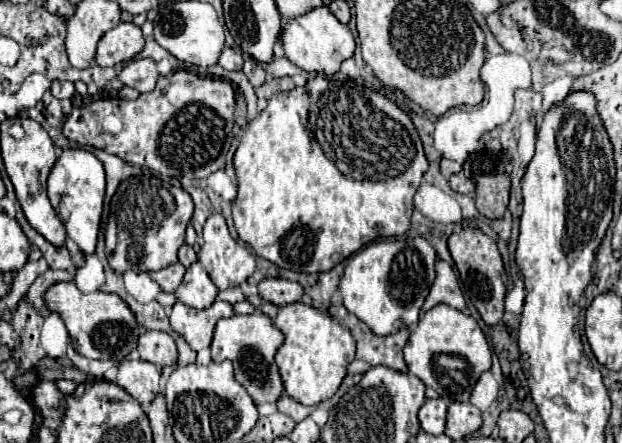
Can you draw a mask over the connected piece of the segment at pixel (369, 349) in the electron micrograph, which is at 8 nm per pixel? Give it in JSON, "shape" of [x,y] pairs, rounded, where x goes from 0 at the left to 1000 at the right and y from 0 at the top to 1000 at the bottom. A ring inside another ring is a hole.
{"shape":[[[532,686],[526,709],[545,722],[555,740],[564,745],[568,763],[574,767],[574,804],[561,822],[561,844],[587,844],[600,826],[625,826],[632,835],[654,840],[648,813],[648,781],[658,763],[658,740],[645,740],[638,754],[629,758],[603,758],[580,722],[561,709],[548,686]]]}

